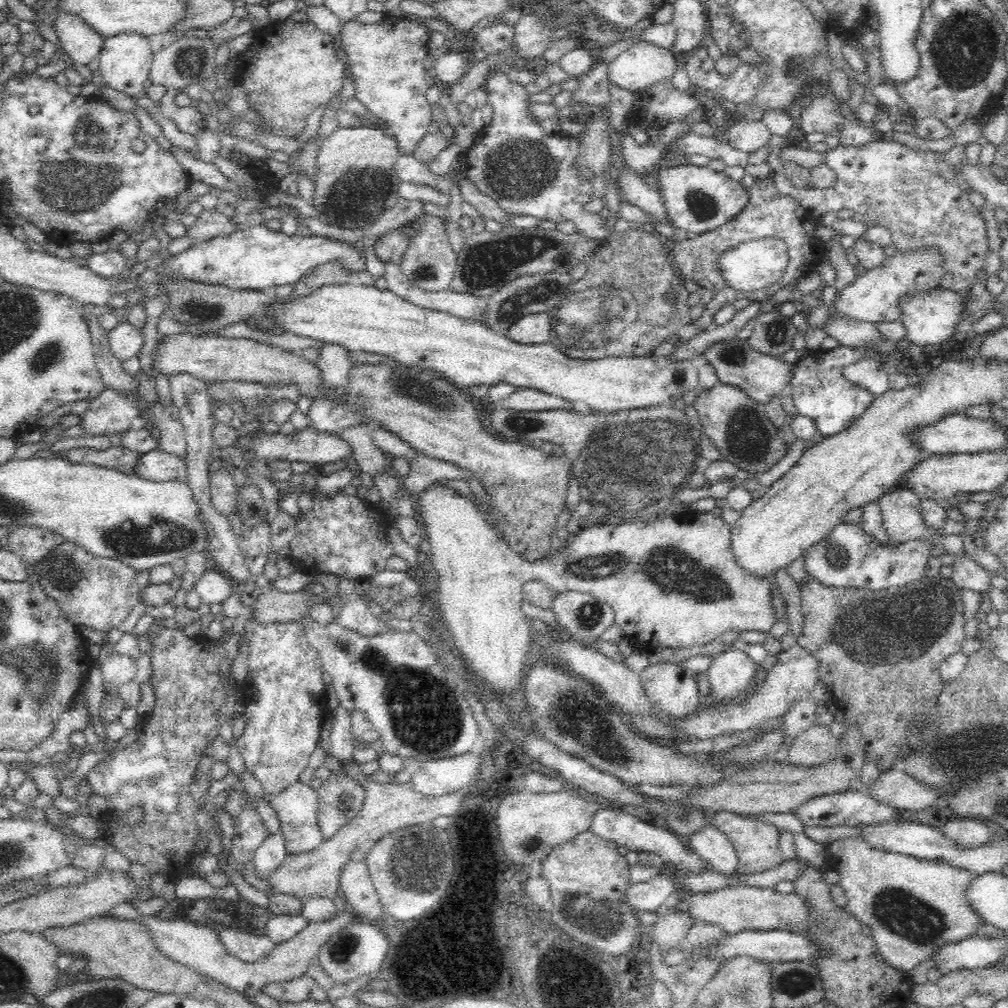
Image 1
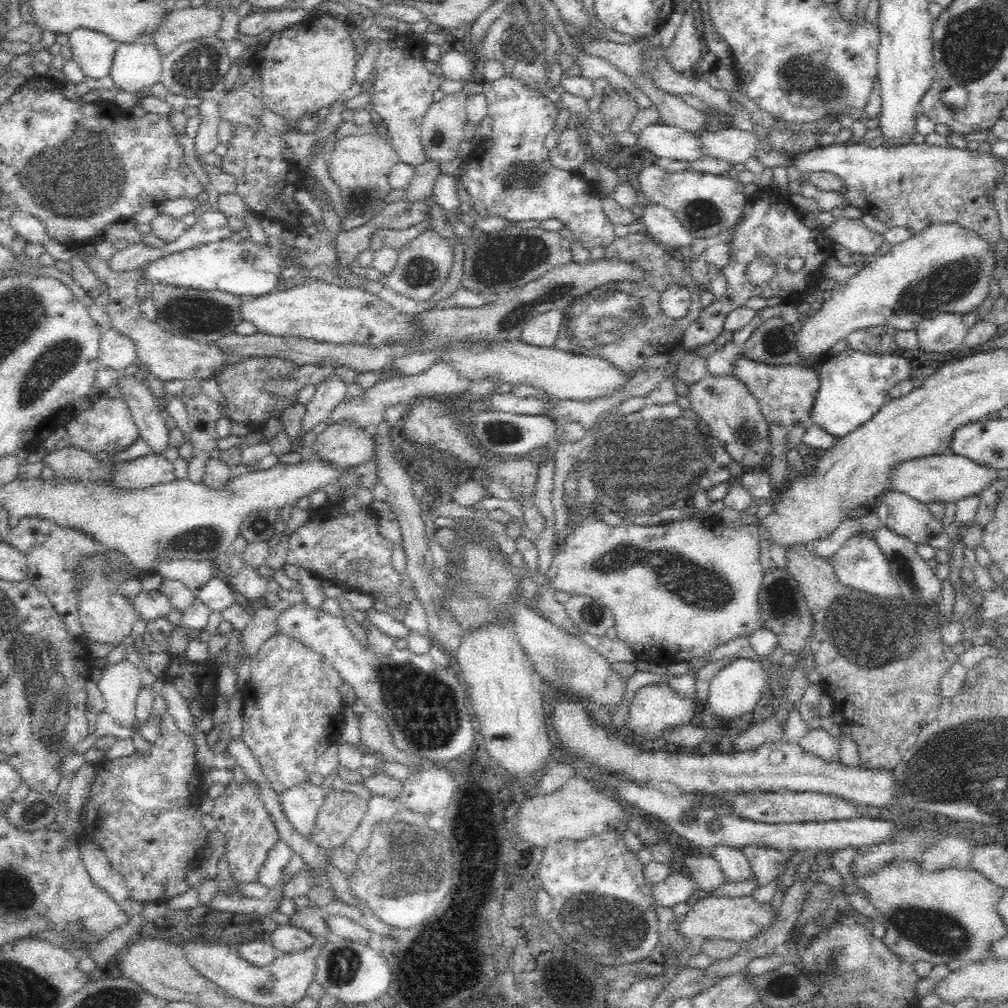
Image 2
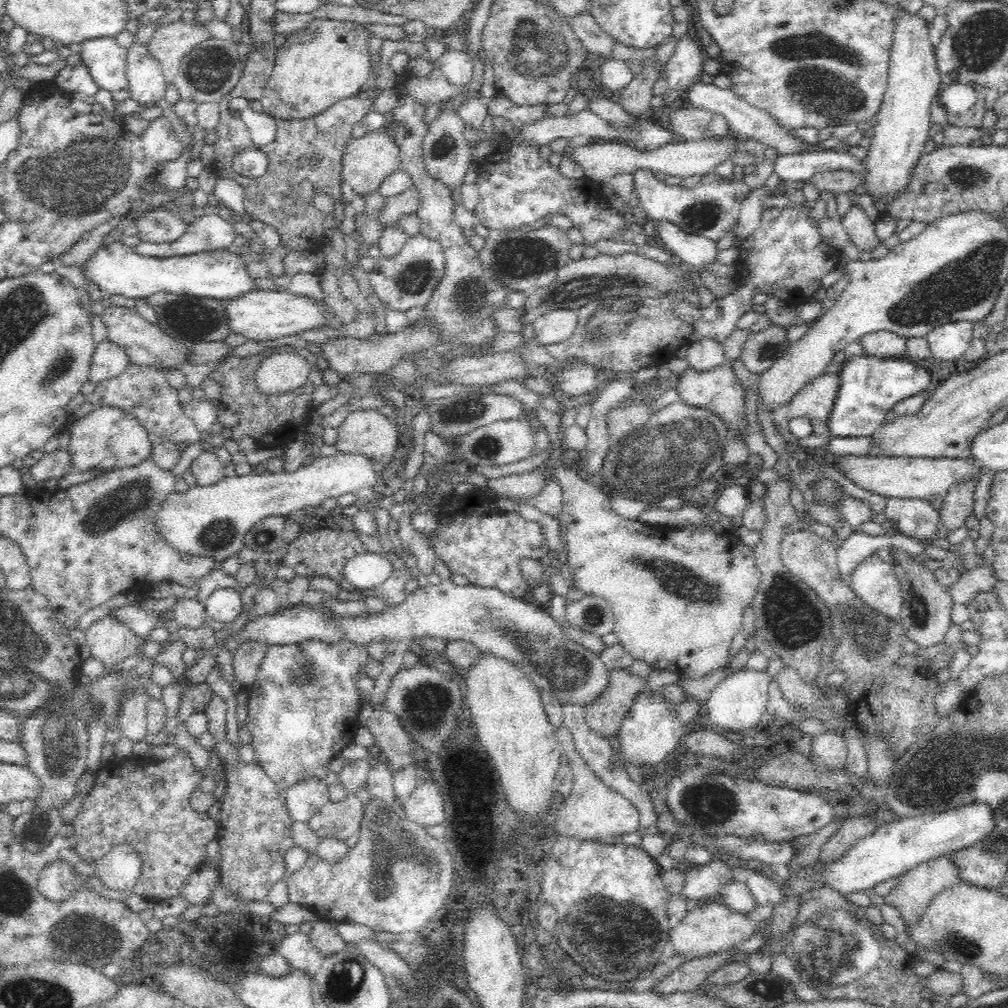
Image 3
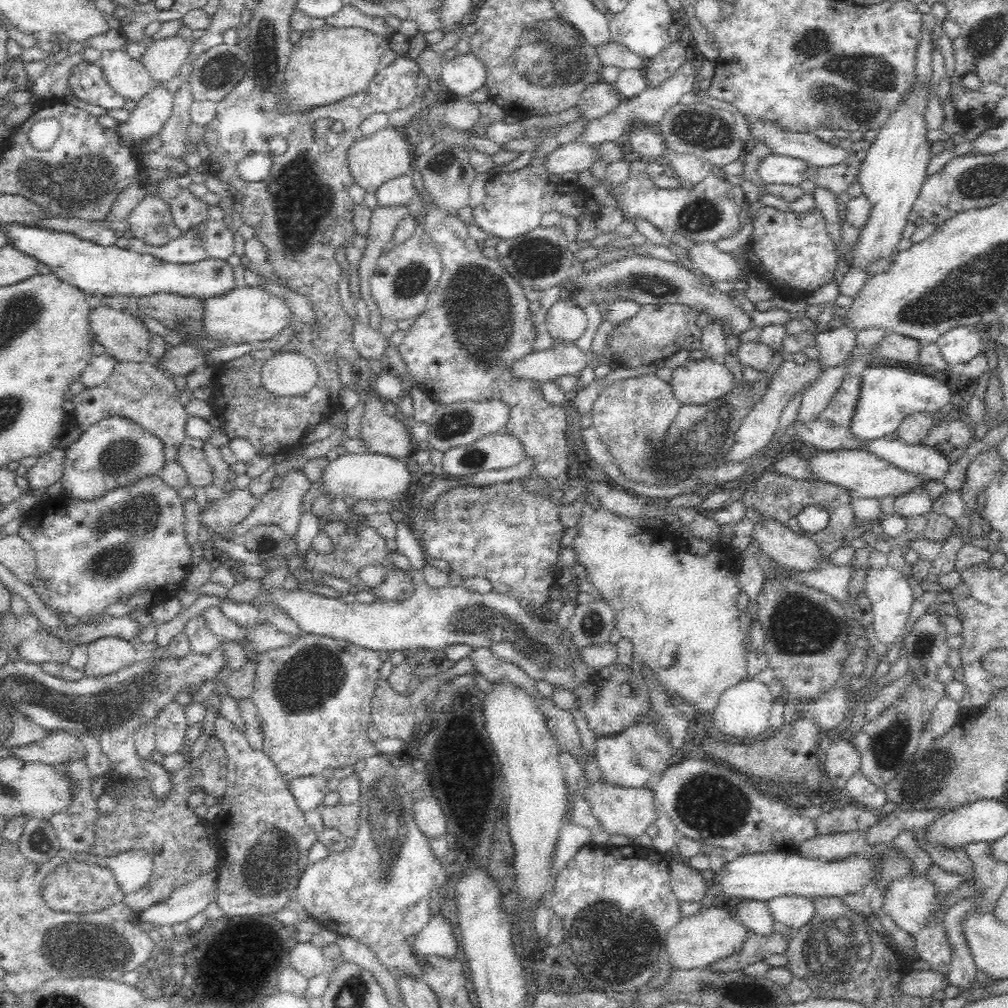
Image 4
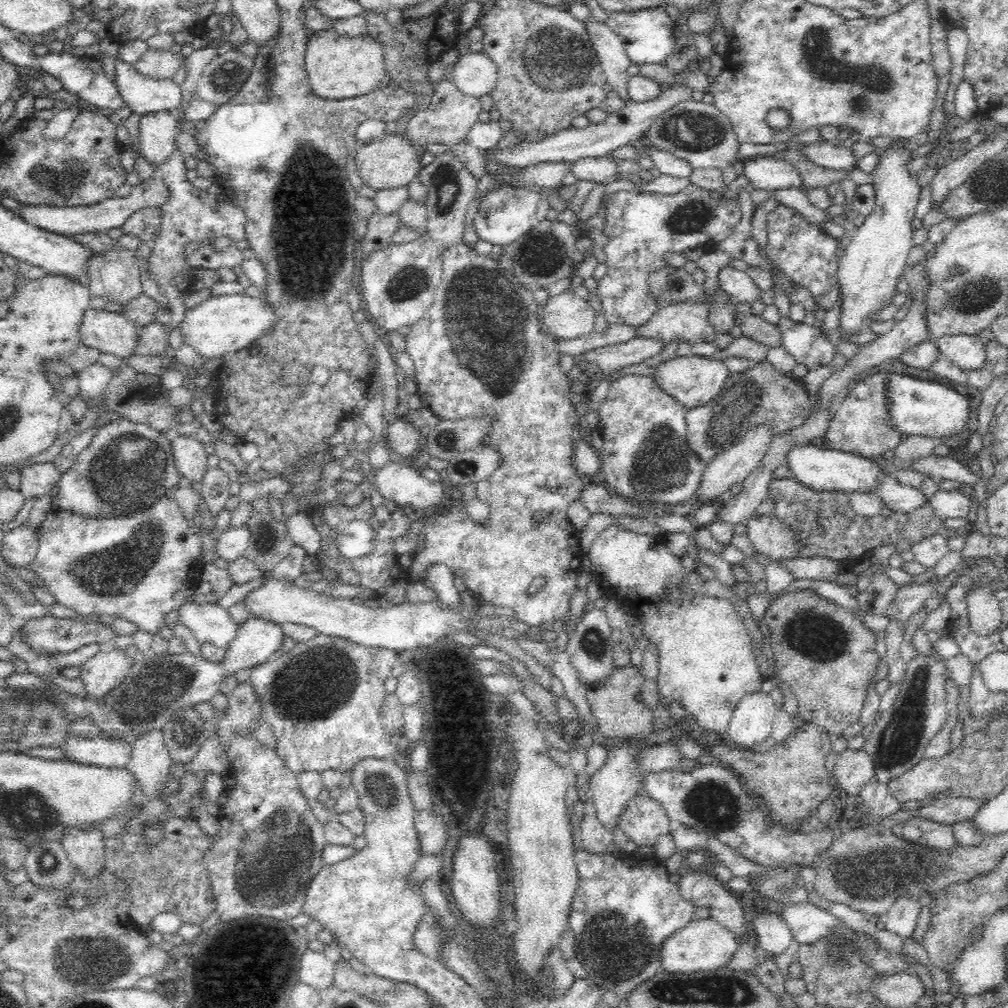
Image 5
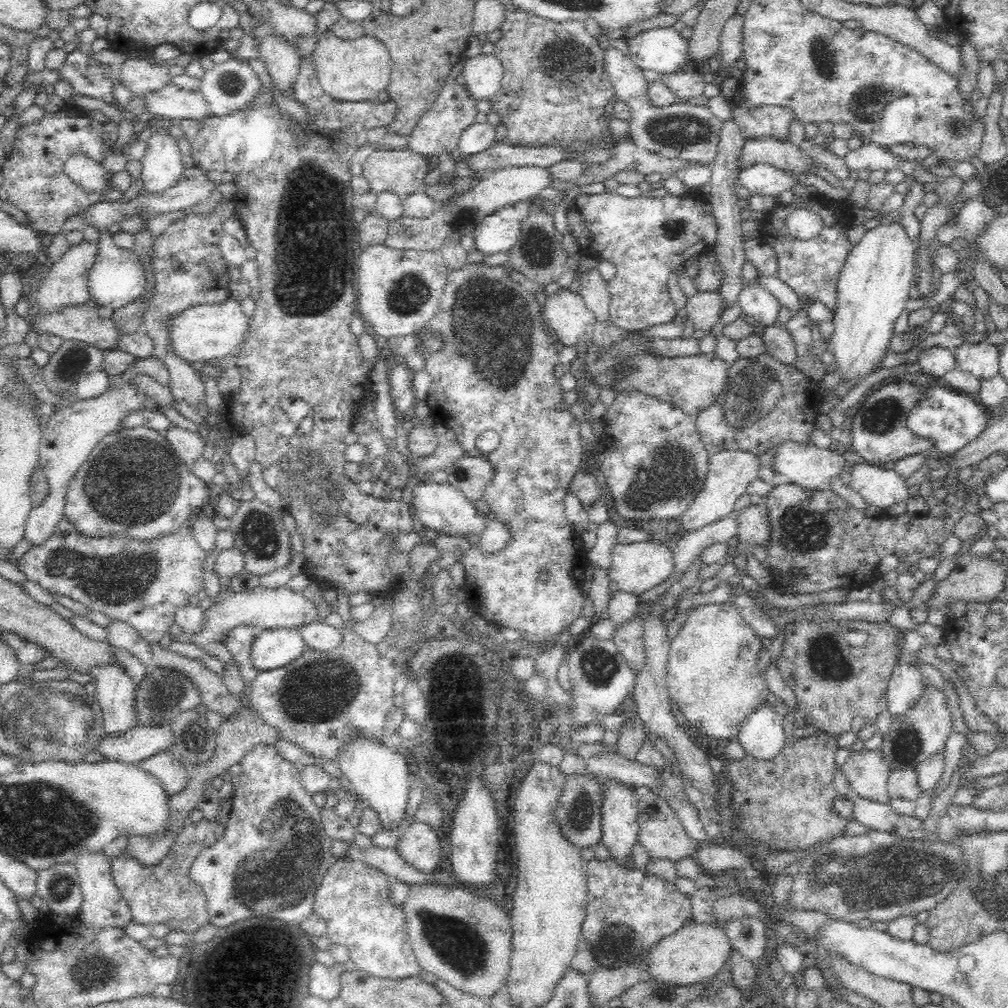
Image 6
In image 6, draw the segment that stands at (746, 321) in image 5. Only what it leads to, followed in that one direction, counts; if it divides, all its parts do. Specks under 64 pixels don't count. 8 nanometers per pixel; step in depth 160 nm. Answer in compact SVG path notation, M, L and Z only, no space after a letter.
M764 325L762 336L759 337L765 344L766 353L772 356L772 358L775 358L782 364L794 364L796 360L795 344L791 334L785 327Z

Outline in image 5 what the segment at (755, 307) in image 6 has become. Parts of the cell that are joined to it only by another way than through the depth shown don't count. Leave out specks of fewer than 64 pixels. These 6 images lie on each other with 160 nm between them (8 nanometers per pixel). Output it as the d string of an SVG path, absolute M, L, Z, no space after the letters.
M729 263L718 270L718 282L719 288L732 297L736 305L749 303L752 306L761 300L760 288L752 282L750 275L746 271L736 270Z

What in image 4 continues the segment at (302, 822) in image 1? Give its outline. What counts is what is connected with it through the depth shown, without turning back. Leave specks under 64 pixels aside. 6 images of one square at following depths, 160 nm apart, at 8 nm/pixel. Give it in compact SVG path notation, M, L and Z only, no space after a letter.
M321 773L302 776L296 780L290 780L288 784L298 808L304 813L322 806L324 796L329 791L328 781Z

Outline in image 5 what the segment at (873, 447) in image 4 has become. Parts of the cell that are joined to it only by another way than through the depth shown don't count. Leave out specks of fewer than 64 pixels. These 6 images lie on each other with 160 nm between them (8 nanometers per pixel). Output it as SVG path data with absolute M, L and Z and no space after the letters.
M933 451L912 461L909 468L928 476L928 479L932 479L936 483L942 482L942 480L957 480L962 485L975 486L982 480L980 475L976 475L970 469L962 466L951 454L940 456L940 454L934 454Z

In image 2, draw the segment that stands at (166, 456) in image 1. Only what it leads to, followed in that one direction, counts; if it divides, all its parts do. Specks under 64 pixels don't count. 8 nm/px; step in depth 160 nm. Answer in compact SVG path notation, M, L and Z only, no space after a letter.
M148 453L130 461L123 462L116 468L114 476L108 478L117 488L148 488L149 485L168 484L176 480L174 463L162 453Z

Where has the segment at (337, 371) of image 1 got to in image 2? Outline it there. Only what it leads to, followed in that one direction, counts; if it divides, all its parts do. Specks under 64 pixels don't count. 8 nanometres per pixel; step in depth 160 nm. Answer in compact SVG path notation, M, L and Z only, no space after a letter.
M336 374L326 375L316 383L316 393L307 403L301 422L301 432L312 432L313 426L324 422L327 414L348 395L348 385Z

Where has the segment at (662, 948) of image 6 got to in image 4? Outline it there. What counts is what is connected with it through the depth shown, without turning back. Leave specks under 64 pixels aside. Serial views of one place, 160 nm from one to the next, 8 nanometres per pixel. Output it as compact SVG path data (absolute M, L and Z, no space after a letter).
M716 902L702 906L696 914L682 917L667 932L668 964L678 970L704 969L708 964L740 950L748 934L749 930L736 919L730 907Z

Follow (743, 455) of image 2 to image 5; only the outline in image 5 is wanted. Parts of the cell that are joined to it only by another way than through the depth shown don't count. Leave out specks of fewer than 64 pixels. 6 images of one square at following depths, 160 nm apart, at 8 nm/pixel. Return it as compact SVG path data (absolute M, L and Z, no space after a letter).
M698 355L676 356L656 366L653 376L670 396L675 397L687 409L696 408L712 400L724 388L730 372L720 358Z

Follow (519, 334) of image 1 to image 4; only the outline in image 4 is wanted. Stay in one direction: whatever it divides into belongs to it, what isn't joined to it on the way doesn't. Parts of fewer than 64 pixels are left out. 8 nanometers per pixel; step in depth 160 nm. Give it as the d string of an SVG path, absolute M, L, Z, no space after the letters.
M556 302L546 311L542 322L544 332L554 340L576 342L588 324L584 309L566 302Z

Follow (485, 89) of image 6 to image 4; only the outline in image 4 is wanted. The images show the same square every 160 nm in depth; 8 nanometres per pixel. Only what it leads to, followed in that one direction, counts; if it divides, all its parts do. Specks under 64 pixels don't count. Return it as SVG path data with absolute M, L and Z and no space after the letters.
M450 54L443 62L440 80L446 91L454 98L470 96L486 84L486 66L472 54Z

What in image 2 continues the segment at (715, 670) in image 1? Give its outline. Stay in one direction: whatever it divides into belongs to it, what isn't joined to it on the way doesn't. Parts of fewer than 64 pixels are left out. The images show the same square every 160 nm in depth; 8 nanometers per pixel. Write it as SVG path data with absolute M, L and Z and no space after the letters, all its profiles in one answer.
M734 656L726 666L721 666L716 671L714 678L710 681L707 706L712 708L714 715L728 718L730 722L742 715L752 714L754 706L762 698L765 680L766 674L760 661Z

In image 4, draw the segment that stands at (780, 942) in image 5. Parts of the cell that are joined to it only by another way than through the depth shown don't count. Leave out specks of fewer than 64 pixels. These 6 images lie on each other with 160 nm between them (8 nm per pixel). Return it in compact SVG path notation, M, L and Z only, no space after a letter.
M740 899L732 901L730 908L733 915L750 933L769 935L773 928L774 918L764 901L756 899Z

